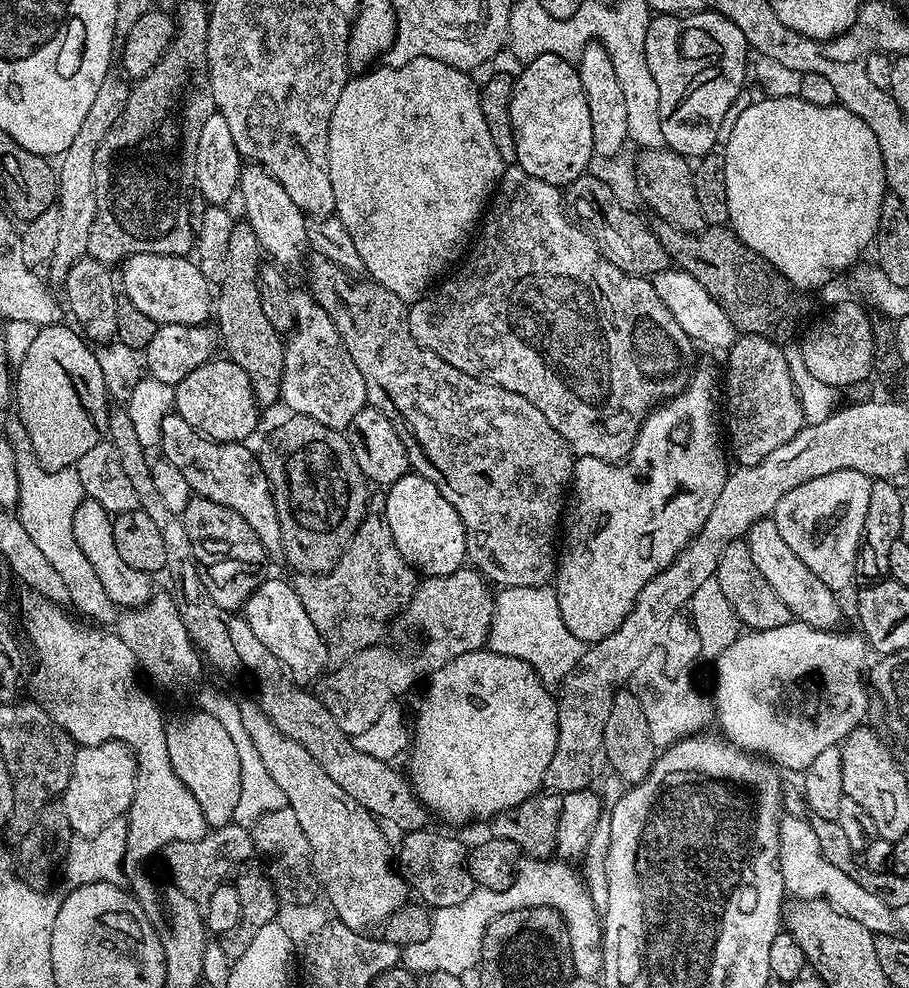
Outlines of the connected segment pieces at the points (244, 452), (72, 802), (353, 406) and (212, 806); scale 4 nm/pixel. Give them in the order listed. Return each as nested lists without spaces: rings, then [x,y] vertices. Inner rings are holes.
[[[177,414],[162,420],[162,438],[159,451],[163,459],[168,460],[190,482],[196,496],[206,498],[210,502],[218,502],[218,506],[226,506],[242,518],[246,518],[250,530],[258,534],[258,542],[262,542],[265,553],[279,553],[282,542],[282,526],[278,522],[278,510],[272,497],[272,487],[260,465],[259,455],[248,449],[247,443],[220,443],[200,434],[198,429],[190,426]]]
[[[107,740],[76,749],[73,772],[62,797],[67,821],[77,836],[95,836],[104,826],[124,816],[136,796],[136,756],[121,740]]]
[[[297,291],[292,304],[295,327],[286,336],[280,400],[289,408],[289,413],[314,418],[314,422],[322,422],[322,426],[347,429],[354,422],[354,416],[368,404],[366,382],[362,382],[354,358],[350,358],[340,341],[330,314],[326,314],[307,291]]]
[[[198,708],[165,723],[167,754],[177,778],[195,796],[209,827],[220,827],[233,821],[234,810],[243,796],[243,760],[230,734],[218,718]]]

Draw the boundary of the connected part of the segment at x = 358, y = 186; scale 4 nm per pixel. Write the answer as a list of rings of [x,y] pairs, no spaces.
[[[418,58],[406,66],[397,68],[376,66],[349,79],[348,85],[342,90],[342,98],[338,98],[338,106],[334,106],[334,114],[330,118],[328,165],[330,186],[334,186],[335,215],[350,232],[355,249],[362,256],[365,273],[377,284],[386,286],[386,290],[398,294],[398,298],[402,298],[405,302],[419,300],[465,255],[506,167],[504,159],[498,154],[498,146],[494,146],[494,138],[490,138],[486,118],[482,118],[479,87],[465,69],[446,66],[446,62],[438,62],[434,58]]]

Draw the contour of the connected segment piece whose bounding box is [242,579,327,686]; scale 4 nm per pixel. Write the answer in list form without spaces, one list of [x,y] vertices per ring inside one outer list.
[[[265,579],[260,587],[250,594],[242,609],[244,621],[254,630],[254,634],[274,658],[283,664],[285,672],[292,677],[295,684],[311,685],[319,681],[326,672],[327,648],[319,637],[314,622],[310,622],[310,614],[306,614],[306,606],[298,598],[295,587],[284,580]]]

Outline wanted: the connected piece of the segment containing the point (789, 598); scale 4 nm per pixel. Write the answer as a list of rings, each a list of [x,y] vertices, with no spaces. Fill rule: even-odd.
[[[769,518],[754,522],[754,526],[750,526],[746,539],[750,546],[750,558],[754,558],[754,566],[758,566],[762,578],[766,578],[766,582],[770,582],[770,590],[774,590],[774,594],[778,594],[778,598],[782,598],[782,602],[786,602],[786,606],[799,623],[808,624],[811,628],[829,630],[835,629],[839,625],[836,624],[840,620],[840,604],[836,601],[837,593],[830,586],[826,586],[826,582],[822,582],[822,578],[818,578],[818,574],[814,570],[810,570],[810,566],[806,566],[806,562],[802,562],[802,558],[798,558],[798,554],[794,554],[794,550],[790,550],[790,545],[782,539],[782,534],[778,534],[775,519]]]

